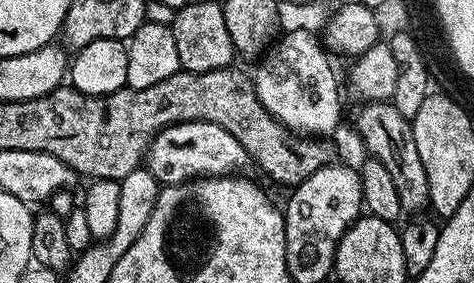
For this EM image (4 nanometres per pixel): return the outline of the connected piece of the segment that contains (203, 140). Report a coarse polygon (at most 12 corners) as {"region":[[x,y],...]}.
{"region":[[182,121],[156,135],[162,185],[234,175],[248,158],[224,127]]}

